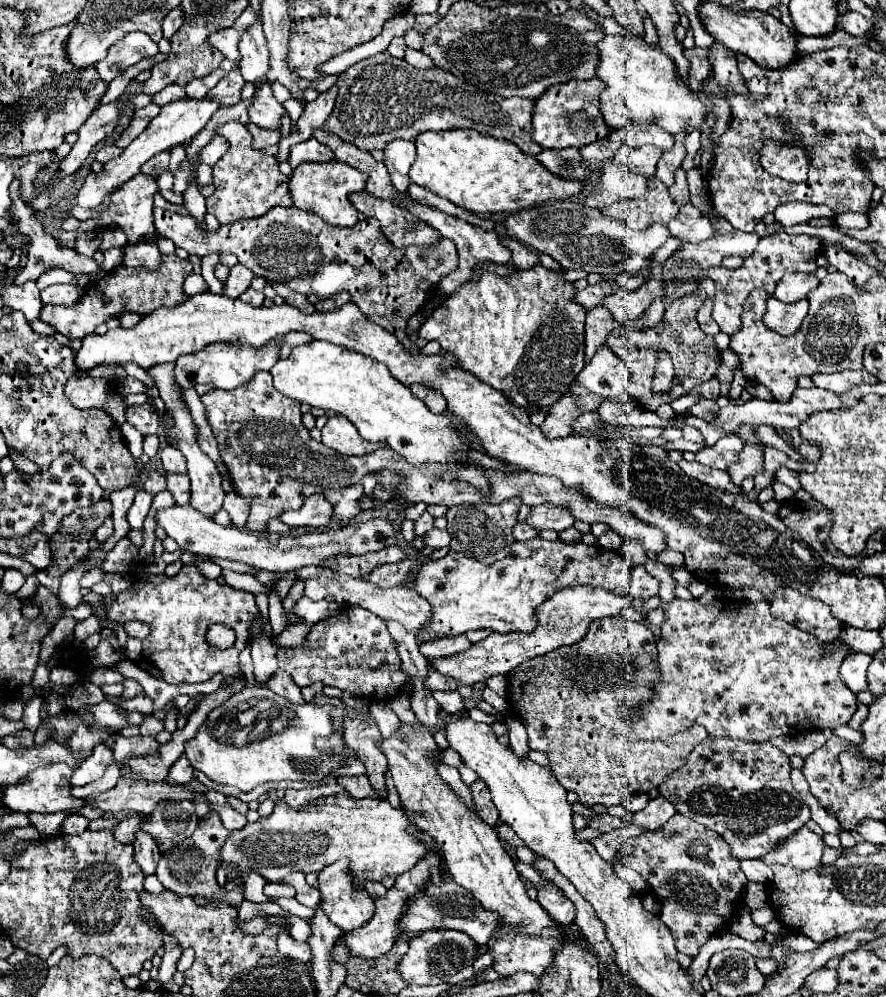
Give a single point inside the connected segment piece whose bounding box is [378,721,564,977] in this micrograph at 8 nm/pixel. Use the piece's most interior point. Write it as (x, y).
(475, 856)

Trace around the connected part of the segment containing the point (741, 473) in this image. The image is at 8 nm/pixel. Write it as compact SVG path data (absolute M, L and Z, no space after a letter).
M744 445L744 449L738 455L738 461L734 465L726 467L726 473L730 475L732 483L740 485L744 477L754 477L764 469L764 453L760 447Z

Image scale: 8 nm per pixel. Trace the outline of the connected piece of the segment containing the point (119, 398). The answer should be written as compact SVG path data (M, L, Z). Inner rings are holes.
M74 375L66 383L66 397L78 409L104 409L117 425L126 421L124 395L115 388L115 383L106 377L80 377Z

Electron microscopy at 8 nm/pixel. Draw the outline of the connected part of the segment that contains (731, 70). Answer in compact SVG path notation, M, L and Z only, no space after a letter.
M714 43L710 47L710 63L712 63L712 69L714 69L714 77L706 81L706 95L712 95L712 93L720 93L726 97L726 93L722 91L724 87L732 87L734 91L738 93L746 93L746 87L744 87L744 79L738 71L738 65L736 65L736 57L732 51L728 51L726 47L722 47L720 43Z

